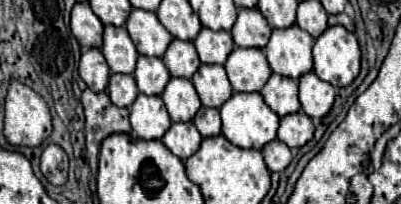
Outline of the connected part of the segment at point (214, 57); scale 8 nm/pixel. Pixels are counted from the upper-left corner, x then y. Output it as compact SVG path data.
M201 28L201 32L195 38L195 48L199 52L199 58L203 64L225 64L227 56L233 52L235 44L229 32L225 30L211 30L211 28Z

